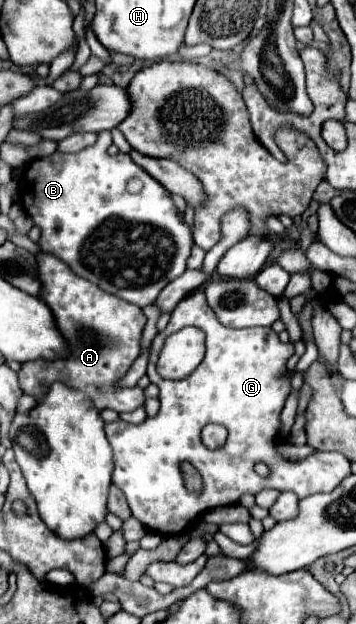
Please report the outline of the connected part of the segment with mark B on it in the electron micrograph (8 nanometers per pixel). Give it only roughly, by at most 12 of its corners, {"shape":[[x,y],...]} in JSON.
{"shape":[[110,131],[31,160],[43,252],[145,308],[193,236]]}

